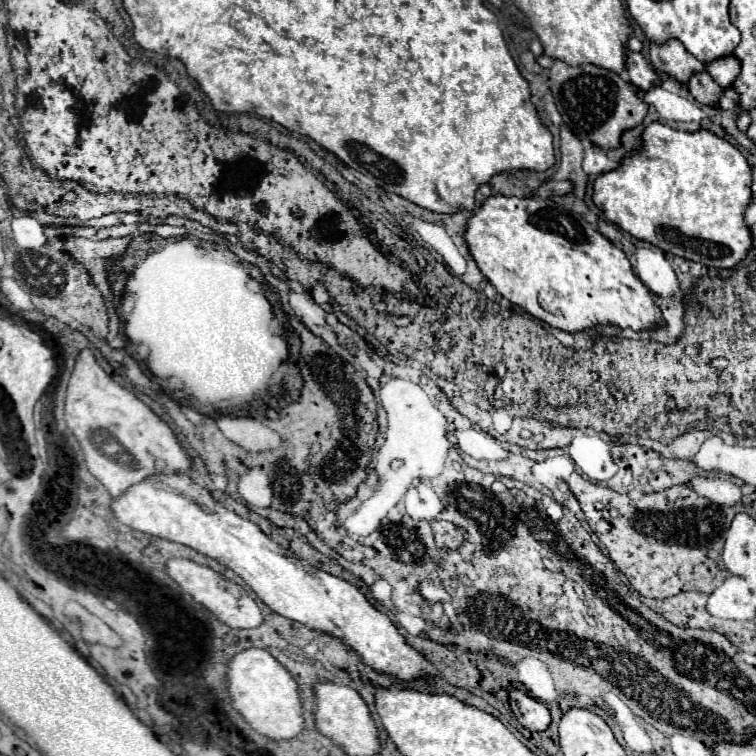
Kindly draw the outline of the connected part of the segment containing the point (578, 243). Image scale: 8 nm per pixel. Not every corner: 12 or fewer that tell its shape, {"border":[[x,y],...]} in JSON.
{"border":[[490,196],[478,268],[552,328],[664,322],[626,254],[552,200]]}

